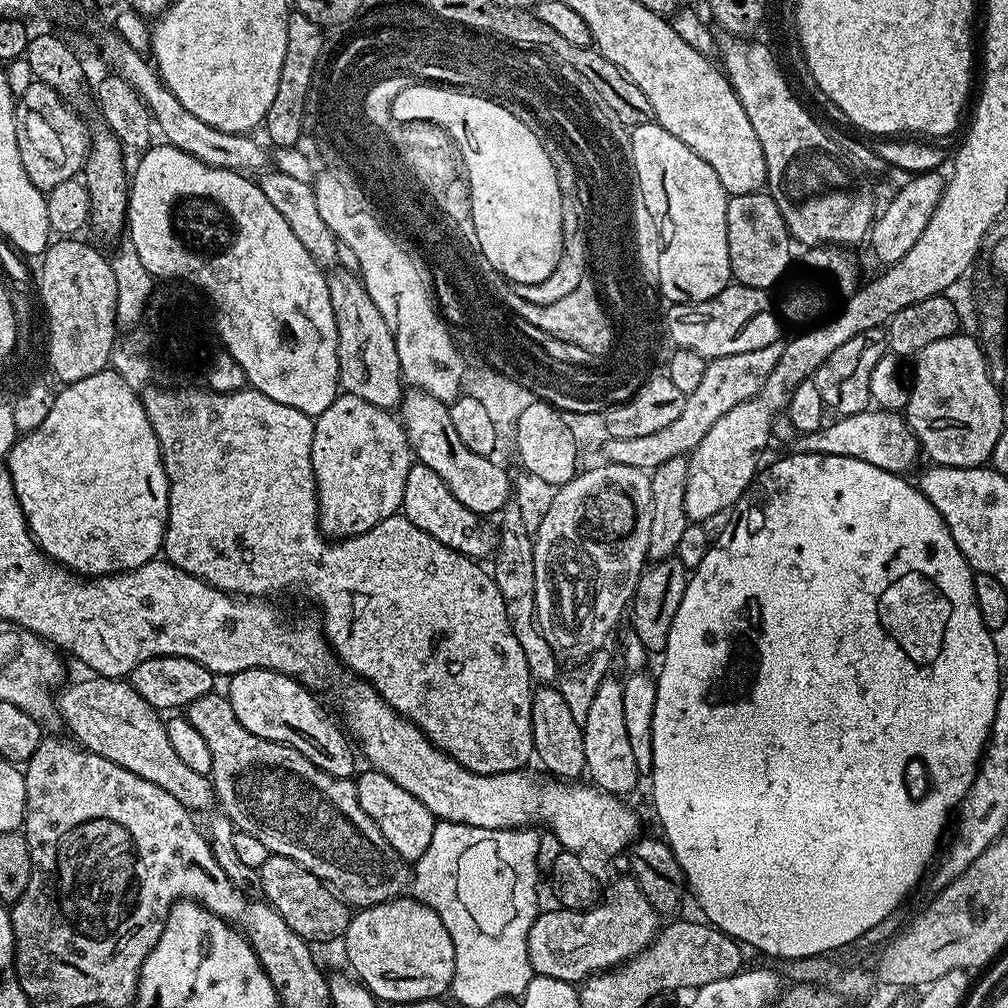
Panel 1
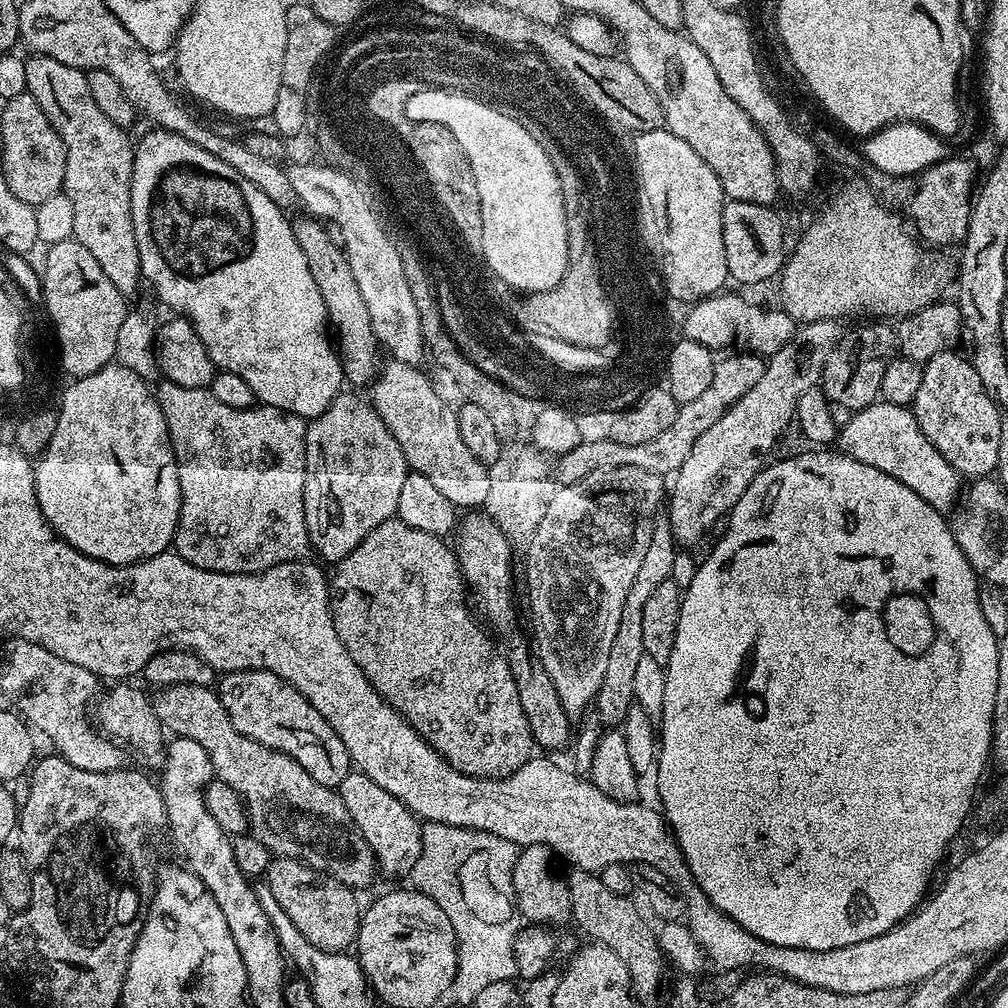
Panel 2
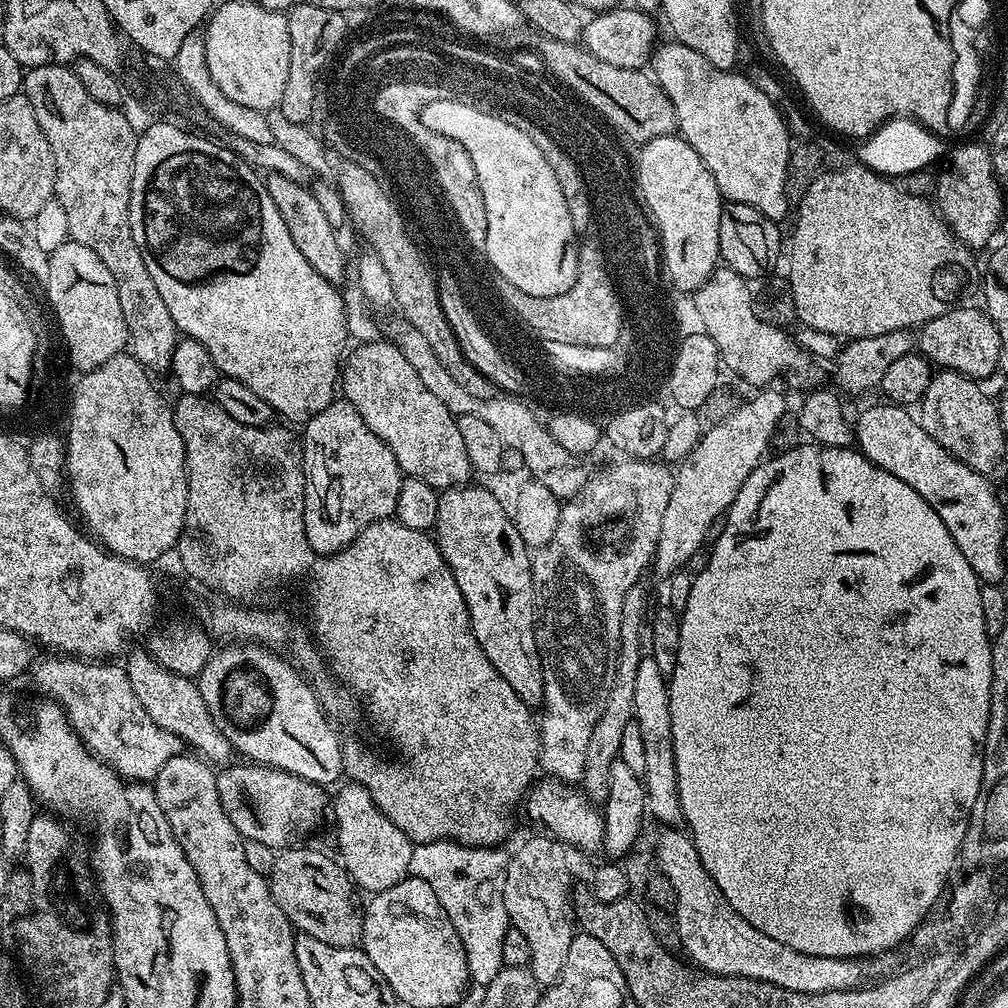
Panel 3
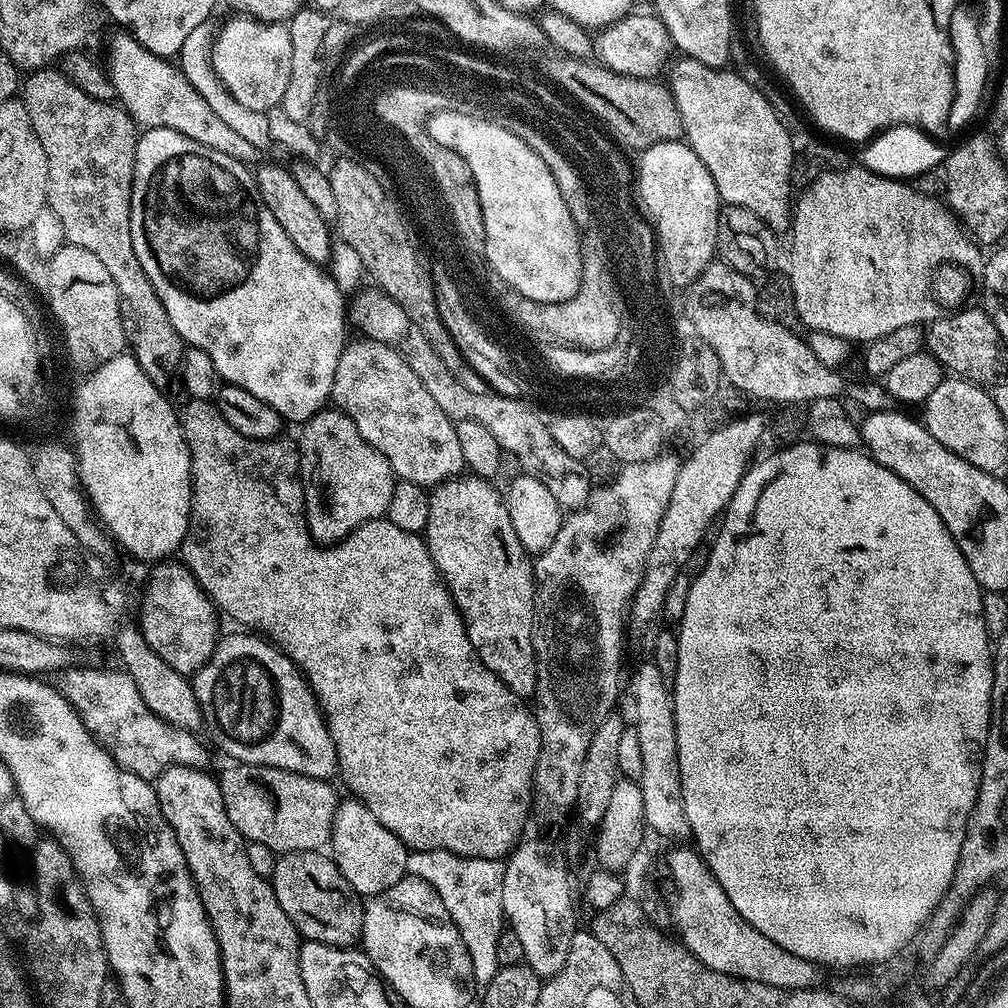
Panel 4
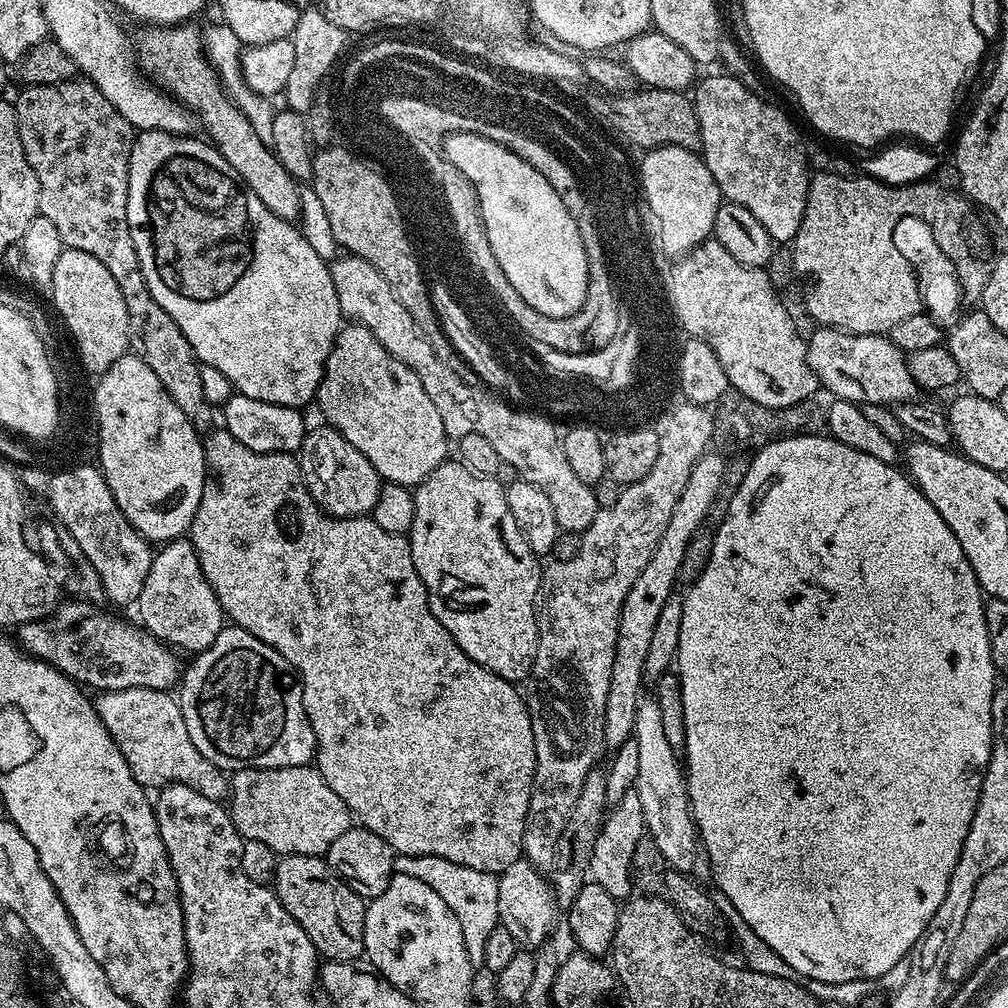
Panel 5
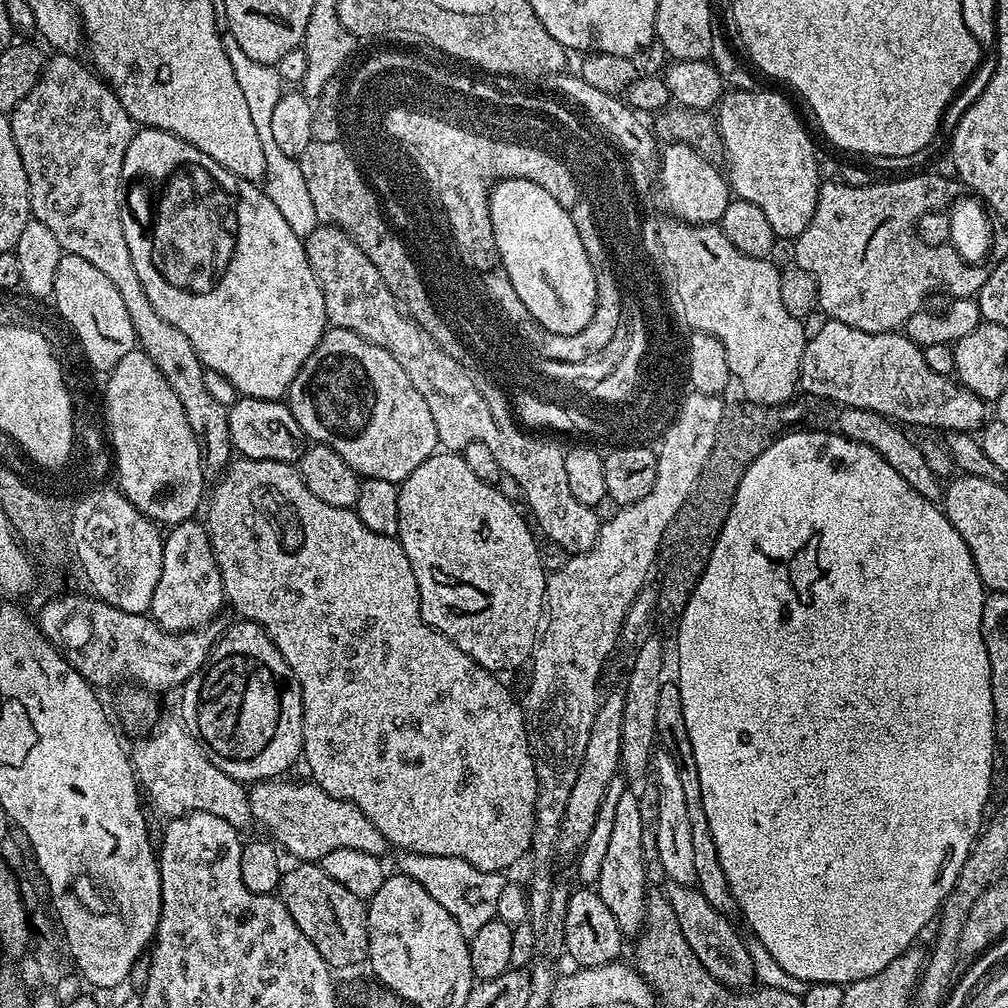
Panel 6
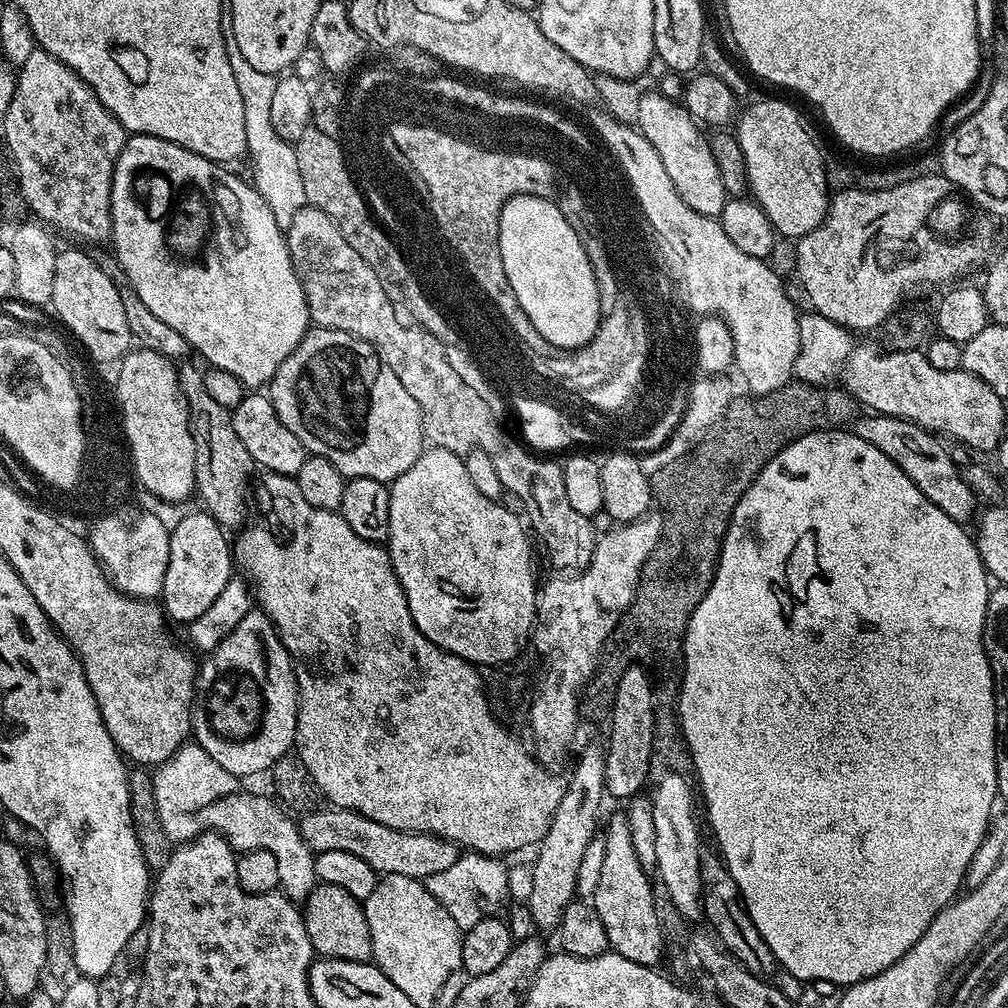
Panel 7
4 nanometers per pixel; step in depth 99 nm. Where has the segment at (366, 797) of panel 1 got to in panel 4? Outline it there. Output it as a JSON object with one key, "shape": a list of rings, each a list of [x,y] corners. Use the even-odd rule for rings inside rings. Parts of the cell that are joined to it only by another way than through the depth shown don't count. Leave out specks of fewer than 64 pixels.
{"shape":[[[348,798],[336,810],[336,818],[332,823],[330,855],[338,866],[342,878],[350,882],[350,886],[362,898],[371,898],[390,890],[403,876],[408,875],[409,849],[370,810],[361,800]]]}

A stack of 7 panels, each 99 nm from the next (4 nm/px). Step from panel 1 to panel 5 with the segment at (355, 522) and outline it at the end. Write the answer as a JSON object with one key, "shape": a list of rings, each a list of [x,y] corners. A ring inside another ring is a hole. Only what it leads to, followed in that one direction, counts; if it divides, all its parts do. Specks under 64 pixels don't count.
{"shape":[[[321,426],[307,433],[298,453],[300,475],[308,493],[316,499],[319,506],[329,516],[366,516],[369,515],[380,493],[381,478],[378,470],[343,434],[334,428]]]}

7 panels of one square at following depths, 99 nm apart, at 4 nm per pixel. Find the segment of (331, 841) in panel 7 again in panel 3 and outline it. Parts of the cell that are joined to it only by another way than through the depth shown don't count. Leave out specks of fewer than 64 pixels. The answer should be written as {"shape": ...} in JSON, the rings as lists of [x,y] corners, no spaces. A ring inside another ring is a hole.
{"shape":[[[255,762],[229,763],[216,772],[218,798],[226,818],[234,822],[234,830],[245,840],[263,842],[265,846],[280,850],[289,843],[295,832],[308,832],[316,828],[326,816],[325,789],[281,768],[270,768]]]}

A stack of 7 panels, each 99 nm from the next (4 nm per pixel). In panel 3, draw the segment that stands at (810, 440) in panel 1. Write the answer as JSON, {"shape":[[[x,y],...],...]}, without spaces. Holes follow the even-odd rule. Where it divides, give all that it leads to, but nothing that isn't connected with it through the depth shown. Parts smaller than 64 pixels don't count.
{"shape":[[[879,402],[854,420],[854,440],[872,464],[902,478],[910,490],[922,494],[932,509],[946,522],[950,538],[962,550],[966,562],[981,582],[1000,582],[1004,576],[1004,520],[997,489],[987,475],[974,471],[943,448],[907,407]]]}

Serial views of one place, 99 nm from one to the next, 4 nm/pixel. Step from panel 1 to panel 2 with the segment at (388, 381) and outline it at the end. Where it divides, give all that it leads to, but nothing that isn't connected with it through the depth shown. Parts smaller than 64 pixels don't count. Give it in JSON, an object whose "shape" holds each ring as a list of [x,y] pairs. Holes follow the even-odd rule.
{"shape":[[[301,214],[297,220],[291,221],[291,226],[298,246],[302,246],[302,254],[306,254],[306,266],[310,266],[310,274],[314,274],[318,294],[322,294],[322,302],[328,311],[328,323],[334,333],[334,344],[338,349],[340,367],[344,369],[345,381],[349,385],[371,385],[378,375],[376,359],[382,356],[382,352],[376,342],[370,310],[366,310],[366,302],[358,291],[358,282],[354,282],[347,254],[334,236],[332,241],[331,234],[327,232],[329,229],[315,216]]]}

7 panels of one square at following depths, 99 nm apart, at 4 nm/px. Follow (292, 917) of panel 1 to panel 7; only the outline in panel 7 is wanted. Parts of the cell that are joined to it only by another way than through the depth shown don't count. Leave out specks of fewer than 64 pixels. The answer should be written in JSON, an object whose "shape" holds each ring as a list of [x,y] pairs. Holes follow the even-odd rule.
{"shape":[[[317,883],[311,896],[303,901],[302,915],[306,934],[310,938],[313,949],[321,957],[350,962],[372,960],[372,939],[370,938],[370,926],[366,922],[364,905],[350,894],[346,894],[346,890],[338,886]]]}

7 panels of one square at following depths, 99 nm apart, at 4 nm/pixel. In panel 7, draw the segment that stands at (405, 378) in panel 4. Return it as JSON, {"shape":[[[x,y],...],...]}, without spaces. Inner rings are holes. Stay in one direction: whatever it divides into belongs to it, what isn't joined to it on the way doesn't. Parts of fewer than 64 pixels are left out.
{"shape":[[[313,327],[308,331],[286,362],[278,366],[271,384],[267,385],[266,395],[272,399],[278,418],[282,418],[305,450],[326,458],[345,478],[397,480],[418,462],[426,447],[424,419],[418,402],[410,398],[410,390],[402,386],[398,374],[384,364],[371,344],[342,330]]]}

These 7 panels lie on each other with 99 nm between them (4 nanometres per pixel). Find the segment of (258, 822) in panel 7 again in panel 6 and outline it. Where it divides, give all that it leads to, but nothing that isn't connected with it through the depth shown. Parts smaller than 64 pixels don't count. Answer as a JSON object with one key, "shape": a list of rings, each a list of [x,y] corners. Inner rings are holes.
{"shape":[[[161,719],[147,735],[148,740],[140,740],[130,748],[132,770],[143,795],[152,799],[153,806],[164,818],[205,812],[218,814],[218,818],[230,822],[237,830],[244,830],[247,824],[253,823],[245,785],[218,770],[204,753],[204,747],[187,732],[179,719]]]}

